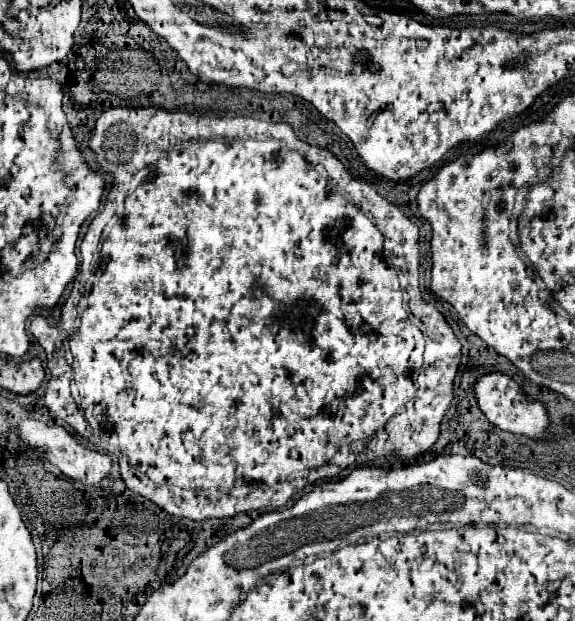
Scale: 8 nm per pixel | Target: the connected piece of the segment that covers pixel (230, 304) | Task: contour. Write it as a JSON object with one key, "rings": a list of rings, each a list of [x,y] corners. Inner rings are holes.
{"rings":[[[111,106],[97,118],[89,148],[95,152],[99,168],[113,176],[113,184],[107,202],[93,218],[81,241],[81,266],[73,280],[73,290],[61,308],[61,316],[57,320],[39,316],[31,322],[32,342],[23,357],[30,359],[30,351],[33,350],[45,353],[45,350],[65,348],[64,345],[67,345],[67,355],[70,355],[67,360],[73,366],[73,376],[51,376],[43,398],[36,394],[17,395],[23,398],[25,414],[22,418],[63,426],[85,448],[89,448],[85,443],[100,441],[119,456],[123,454],[123,462],[119,460],[120,476],[127,488],[151,500],[167,514],[189,520],[229,518],[249,510],[281,508],[295,492],[319,480],[335,478],[343,470],[371,464],[376,458],[419,456],[435,444],[439,438],[439,422],[453,400],[453,378],[461,362],[461,344],[445,322],[445,317],[421,296],[419,230],[397,206],[381,198],[369,184],[353,180],[345,166],[329,150],[301,142],[287,122],[265,122],[247,116],[202,117],[157,106]],[[175,124],[179,124],[185,132],[191,130],[191,136],[175,134]]]}

